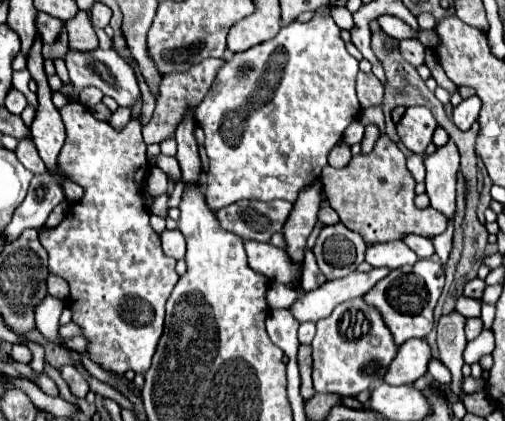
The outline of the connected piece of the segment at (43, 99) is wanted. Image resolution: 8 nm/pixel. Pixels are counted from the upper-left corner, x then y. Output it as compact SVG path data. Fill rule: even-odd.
M36 31L36 41L30 50L28 59L28 71L32 79L38 85L38 111L34 117L34 123L30 125L32 129L32 141L48 169L56 167L56 157L64 145L64 123L60 119L58 109L52 103L52 91L48 87L48 77L44 71L44 57L42 57L42 40L40 33Z

